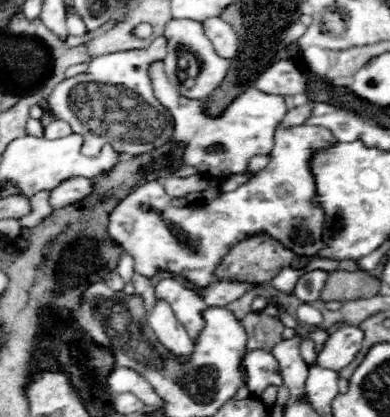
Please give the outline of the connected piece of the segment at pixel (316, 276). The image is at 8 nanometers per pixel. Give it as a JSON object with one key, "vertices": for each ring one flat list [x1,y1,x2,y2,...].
{"vertices":[[315,270,315,272,307,272,305,276,301,276,301,280,295,286,295,296,303,302,315,302,319,300,319,292,325,284,327,272]]}

